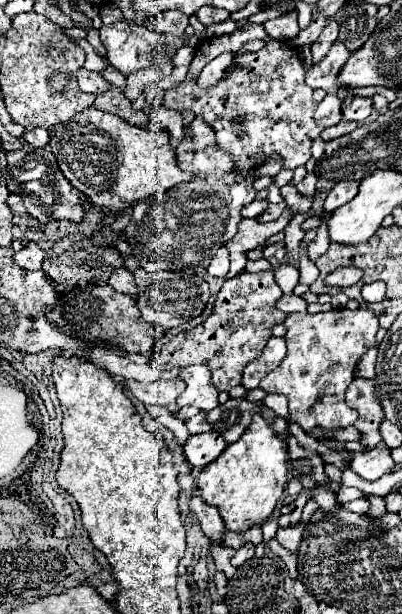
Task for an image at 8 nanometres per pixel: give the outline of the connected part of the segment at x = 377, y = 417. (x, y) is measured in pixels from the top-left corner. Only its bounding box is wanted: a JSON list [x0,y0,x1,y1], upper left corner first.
[345,378,383,450]

